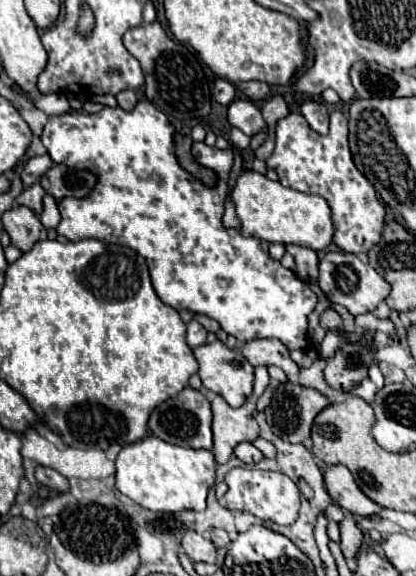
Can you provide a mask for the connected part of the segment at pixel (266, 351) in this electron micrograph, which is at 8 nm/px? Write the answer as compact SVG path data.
M251 340L243 344L241 354L249 360L251 366L279 366L285 370L289 380L297 384L299 380L299 366L289 358L289 350L279 340Z

